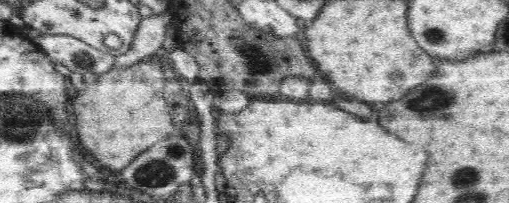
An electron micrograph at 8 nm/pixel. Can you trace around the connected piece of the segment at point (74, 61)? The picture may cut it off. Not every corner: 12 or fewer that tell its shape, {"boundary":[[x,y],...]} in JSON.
{"boundary":[[67,34],[30,35],[71,72],[108,72],[115,56]]}

